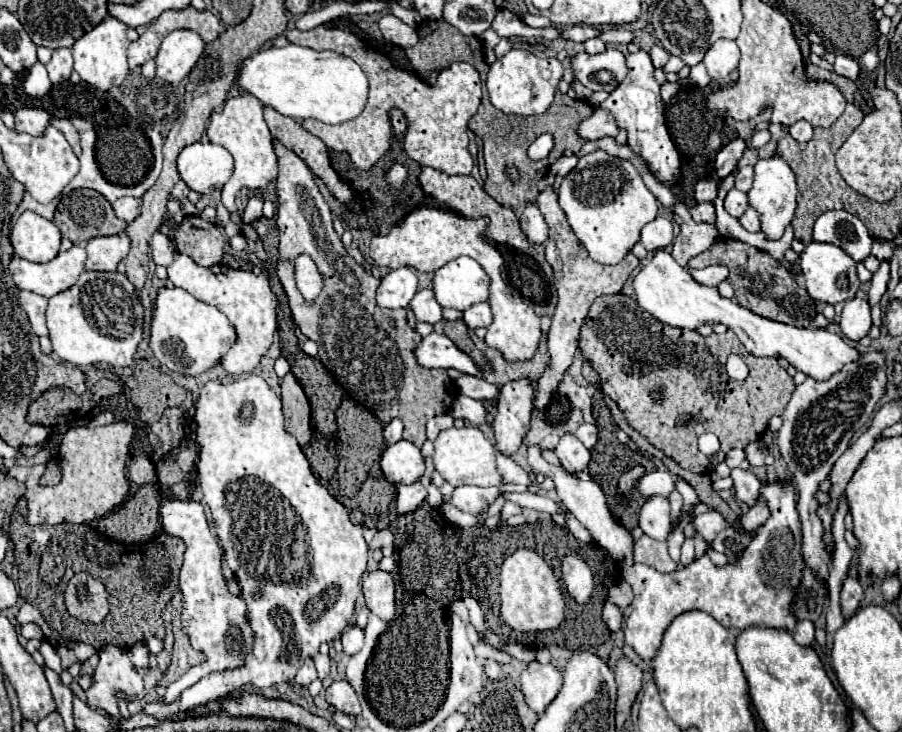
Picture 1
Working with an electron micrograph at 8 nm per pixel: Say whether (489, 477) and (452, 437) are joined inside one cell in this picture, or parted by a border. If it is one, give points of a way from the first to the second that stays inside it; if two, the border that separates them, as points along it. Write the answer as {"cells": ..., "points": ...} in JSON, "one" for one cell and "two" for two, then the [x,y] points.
{"cells":"one","points":[[473,456]]}

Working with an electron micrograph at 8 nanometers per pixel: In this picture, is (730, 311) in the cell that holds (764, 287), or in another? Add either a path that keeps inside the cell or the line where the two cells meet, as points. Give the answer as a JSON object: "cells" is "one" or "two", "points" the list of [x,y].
{"cells":"two","points":[[737,302],[751,310],[751,312],[763,316],[763,318],[769,318],[769,320],[790,324],[799,328],[814,328]]}

